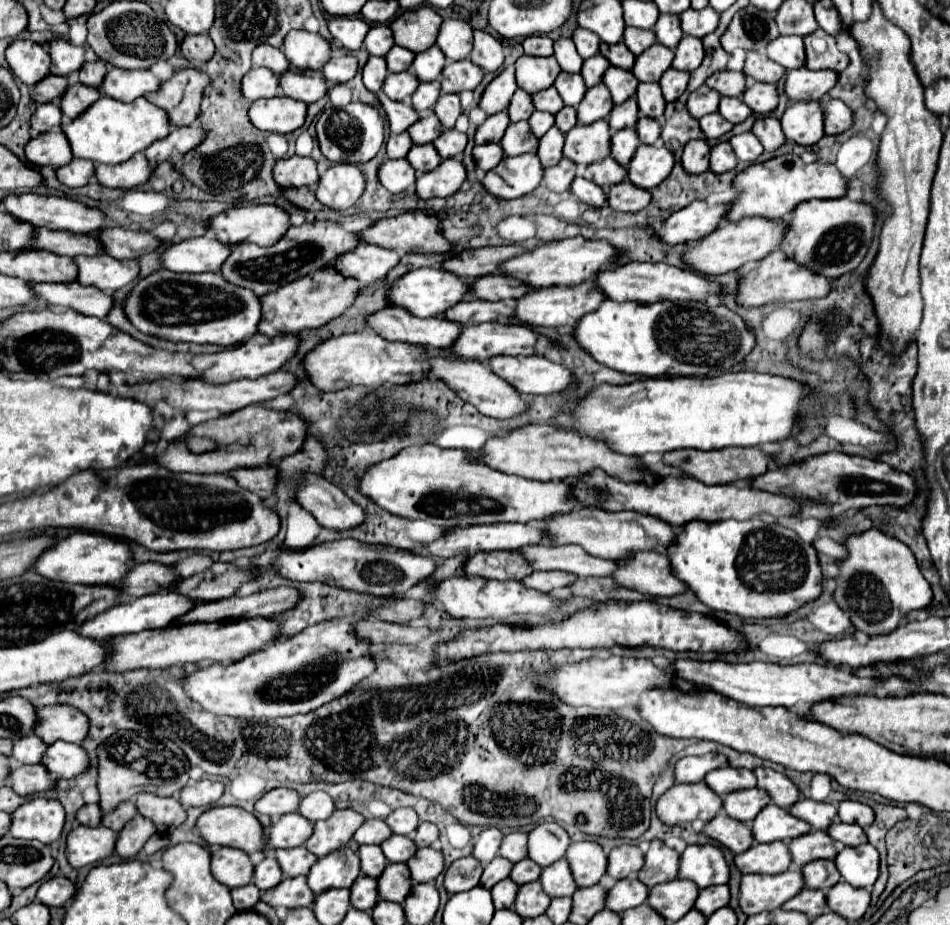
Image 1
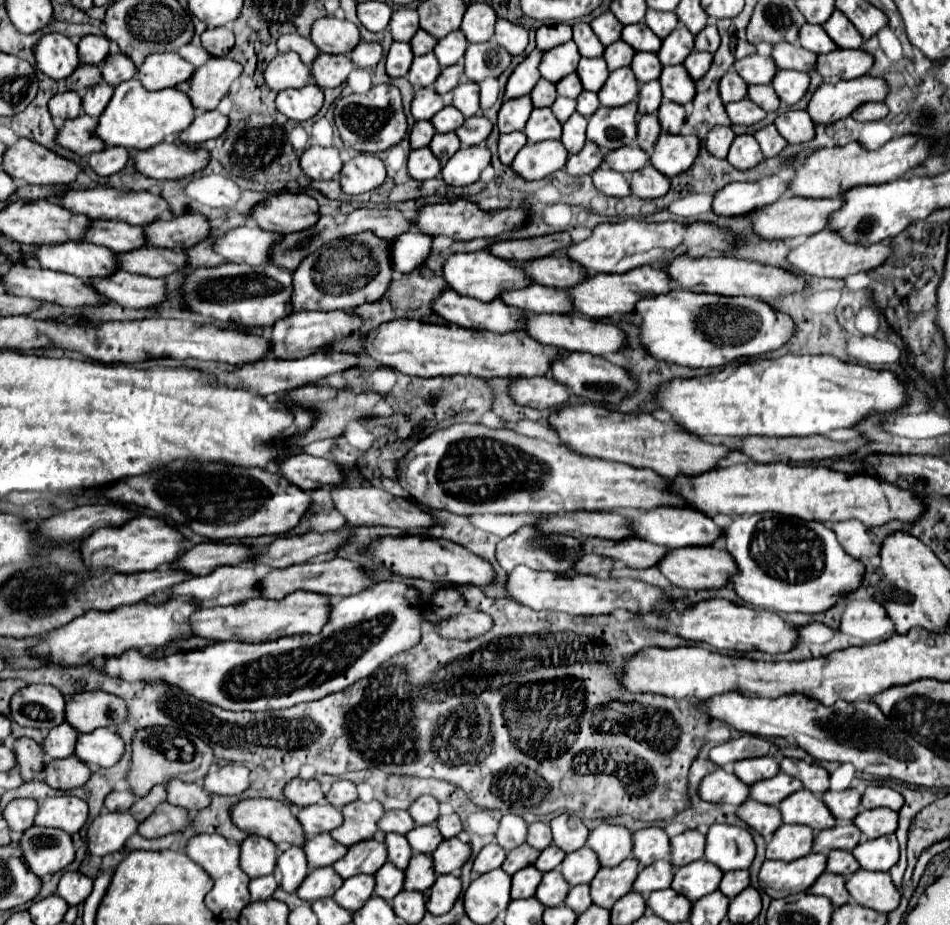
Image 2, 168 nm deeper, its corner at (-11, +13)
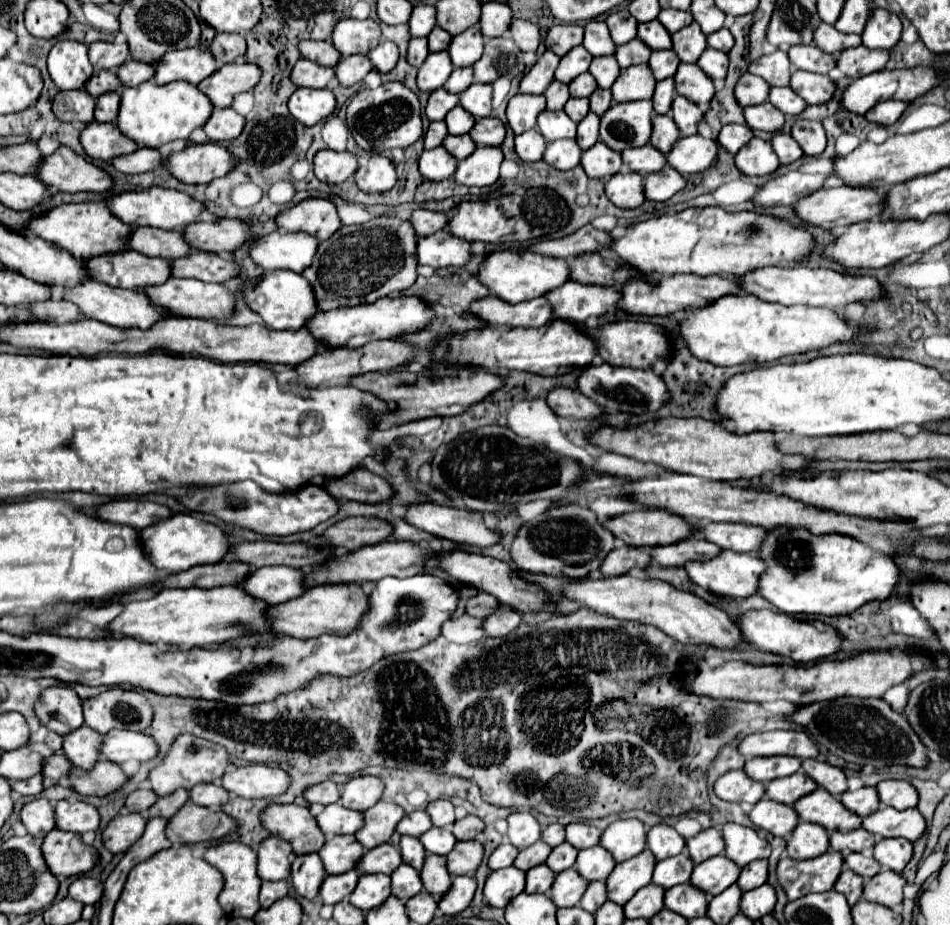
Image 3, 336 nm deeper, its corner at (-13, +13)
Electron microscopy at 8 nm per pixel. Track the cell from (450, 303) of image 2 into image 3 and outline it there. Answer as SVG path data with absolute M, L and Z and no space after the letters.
M489 295L473 305L473 313L477 317L483 317L489 325L509 327L539 327L553 317L553 309L545 297L511 305L499 297Z

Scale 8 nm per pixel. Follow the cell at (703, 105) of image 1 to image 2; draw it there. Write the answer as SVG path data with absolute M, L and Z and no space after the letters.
M729 69L721 81L719 81L719 97L723 103L729 101L741 101L745 97L745 81L741 81L741 77L737 77L737 73L733 73L733 69Z

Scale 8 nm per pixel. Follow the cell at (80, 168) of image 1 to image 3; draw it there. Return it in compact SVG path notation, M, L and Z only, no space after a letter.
M143 147L131 155L123 155L123 157L113 159L113 167L121 173L147 173L147 171L161 167L163 161L165 159L157 149Z

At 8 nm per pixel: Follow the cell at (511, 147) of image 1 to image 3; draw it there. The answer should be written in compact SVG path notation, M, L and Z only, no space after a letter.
M543 111L537 119L537 131L545 137L545 141L553 143L563 137L575 137L577 123L563 111Z

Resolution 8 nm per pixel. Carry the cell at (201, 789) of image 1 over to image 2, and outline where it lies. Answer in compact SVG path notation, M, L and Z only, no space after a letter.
M223 765L223 767L213 767L205 779L203 779L203 789L209 795L237 795L245 791L251 783L251 771L243 765Z

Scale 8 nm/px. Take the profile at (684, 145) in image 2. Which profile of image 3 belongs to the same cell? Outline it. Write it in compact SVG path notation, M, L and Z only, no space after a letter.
M701 135L681 137L671 153L667 153L667 163L685 173L685 177L693 173L701 173L715 165L717 161L717 143L713 139L705 139Z

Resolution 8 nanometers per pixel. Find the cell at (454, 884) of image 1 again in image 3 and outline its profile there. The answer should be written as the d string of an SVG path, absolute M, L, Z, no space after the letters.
M501 843L489 857L489 869L495 871L495 869L503 869L503 867L511 867L515 857L517 857L517 849L511 845L511 843Z

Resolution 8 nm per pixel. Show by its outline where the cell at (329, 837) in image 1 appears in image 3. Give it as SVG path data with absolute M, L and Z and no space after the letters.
M379 801L363 815L365 815L365 827L359 833L355 833L355 837L359 839L361 845L365 845L365 849L373 849L391 839L397 823L405 817L405 811L395 803Z

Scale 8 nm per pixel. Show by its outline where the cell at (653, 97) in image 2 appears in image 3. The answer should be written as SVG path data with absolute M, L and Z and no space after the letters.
M663 79L657 83L655 95L653 95L653 105L655 105L655 113L669 113L671 105L673 105L673 97L675 97L675 81L673 79Z

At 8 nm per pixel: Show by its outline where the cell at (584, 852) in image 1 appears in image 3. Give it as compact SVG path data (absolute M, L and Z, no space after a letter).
M639 819L613 821L601 835L601 845L621 863L639 855L647 845L647 829Z

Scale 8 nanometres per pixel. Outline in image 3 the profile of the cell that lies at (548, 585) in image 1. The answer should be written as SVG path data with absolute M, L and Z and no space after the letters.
M623 543L607 555L607 561L603 561L601 565L601 573L605 577L617 577L629 573L629 569L633 567L641 567L641 569L649 567L649 563L651 563L651 555L645 547L633 547Z

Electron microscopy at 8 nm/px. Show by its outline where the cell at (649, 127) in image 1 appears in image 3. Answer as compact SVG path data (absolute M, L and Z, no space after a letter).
M677 95L671 107L671 117L677 123L681 135L695 135L697 125L703 119L703 111L683 95Z

